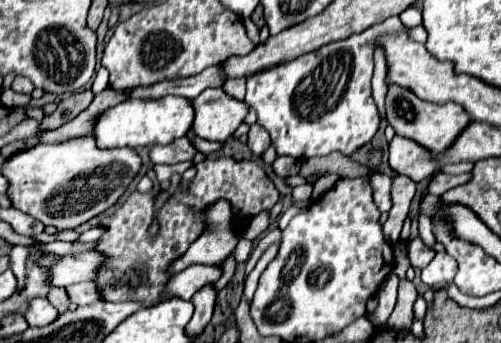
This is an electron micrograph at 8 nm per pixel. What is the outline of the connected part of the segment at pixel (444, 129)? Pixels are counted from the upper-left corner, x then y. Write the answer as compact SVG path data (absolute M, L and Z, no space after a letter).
M387 85L385 117L387 117L389 125L393 125L397 135L417 141L419 145L427 147L431 153L445 151L471 121L471 117L465 113L465 109L457 103L443 103L443 105L429 103L429 101L415 97L415 93L411 93L411 89L399 89L399 85Z

